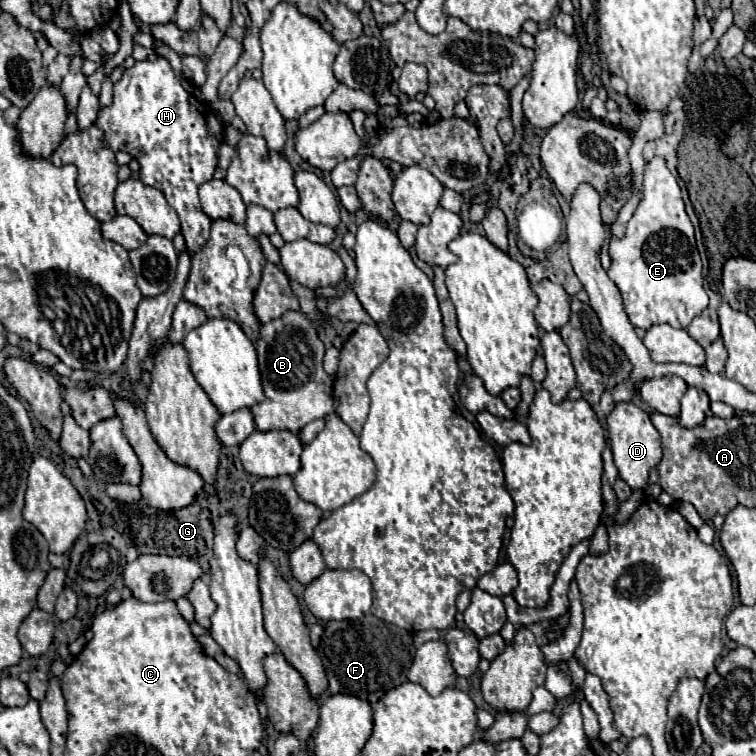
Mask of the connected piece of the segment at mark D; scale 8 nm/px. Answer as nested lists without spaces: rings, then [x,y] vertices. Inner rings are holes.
[[[636,401],[628,403],[616,403],[614,409],[606,417],[608,425],[608,437],[612,443],[612,455],[614,465],[620,473],[620,477],[632,487],[632,489],[646,489],[648,485],[648,473],[652,467],[658,465],[662,459],[662,443],[660,433],[650,421],[650,413]]]

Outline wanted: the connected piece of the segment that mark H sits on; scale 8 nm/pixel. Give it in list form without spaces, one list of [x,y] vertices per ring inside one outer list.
[[[158,57],[156,61],[136,61],[134,67],[126,69],[126,71],[122,73],[122,79],[114,85],[114,103],[112,103],[110,107],[100,109],[100,115],[98,115],[98,119],[96,119],[96,125],[104,131],[106,145],[112,147],[114,151],[126,151],[126,153],[130,153],[134,159],[138,159],[138,163],[140,163],[140,181],[146,183],[146,185],[152,185],[152,187],[160,189],[160,191],[166,195],[168,203],[176,209],[176,213],[178,213],[178,217],[180,217],[180,223],[182,223],[182,235],[184,235],[184,239],[186,239],[186,247],[188,247],[188,251],[194,251],[194,253],[196,253],[196,251],[208,241],[208,235],[210,235],[210,223],[212,223],[212,219],[208,219],[208,215],[206,215],[206,213],[202,211],[202,207],[200,207],[200,201],[198,201],[198,187],[200,187],[204,181],[210,181],[210,179],[212,179],[214,169],[216,169],[216,163],[218,163],[218,161],[216,161],[216,151],[218,151],[220,143],[224,141],[222,127],[220,127],[218,123],[214,123],[214,127],[210,127],[208,121],[206,121],[206,113],[208,113],[208,107],[206,107],[200,99],[196,99],[192,93],[188,93],[188,91],[180,85],[180,79],[174,75],[170,63],[168,63],[164,57]]]

